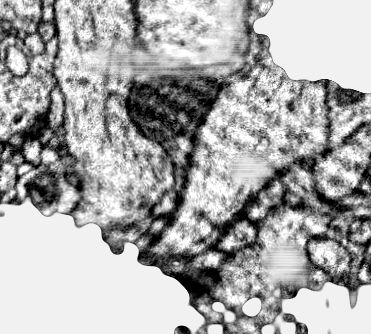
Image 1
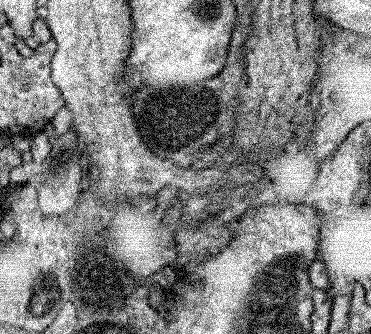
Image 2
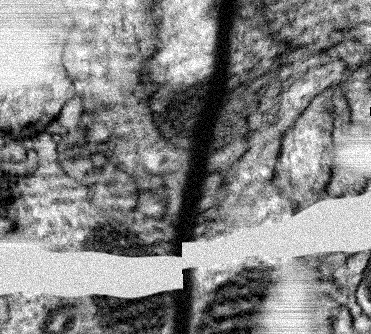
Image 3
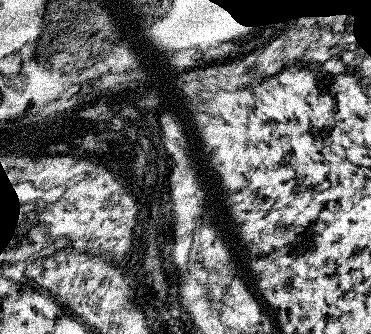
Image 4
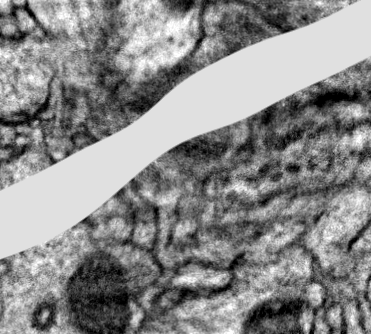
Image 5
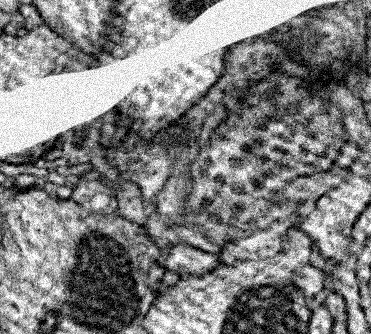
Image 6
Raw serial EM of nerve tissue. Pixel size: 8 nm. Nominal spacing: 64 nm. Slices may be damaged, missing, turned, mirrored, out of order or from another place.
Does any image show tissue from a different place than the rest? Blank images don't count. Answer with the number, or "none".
4

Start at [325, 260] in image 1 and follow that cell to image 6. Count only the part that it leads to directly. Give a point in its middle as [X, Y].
[335, 305]

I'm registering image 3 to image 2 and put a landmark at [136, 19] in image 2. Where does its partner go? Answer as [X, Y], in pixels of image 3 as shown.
[167, 20]

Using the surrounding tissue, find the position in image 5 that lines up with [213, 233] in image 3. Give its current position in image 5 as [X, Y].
[251, 276]

